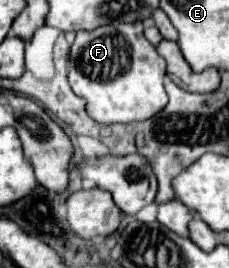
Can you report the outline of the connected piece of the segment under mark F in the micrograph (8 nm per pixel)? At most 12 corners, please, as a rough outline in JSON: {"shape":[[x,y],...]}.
{"shape":[[143,23],[79,31],[69,85],[97,123],[167,105]]}

